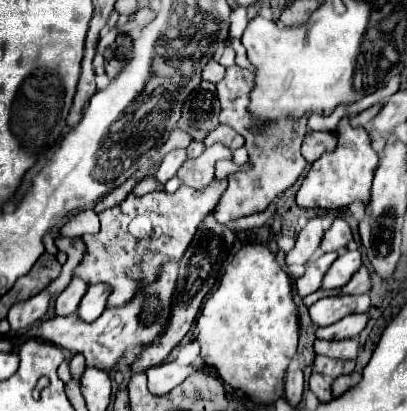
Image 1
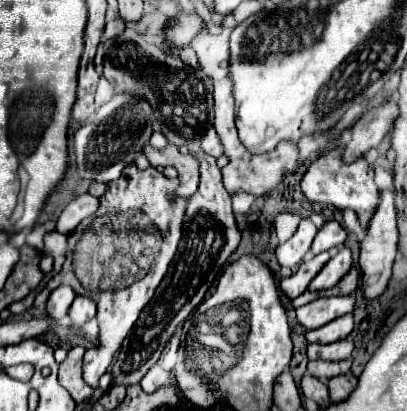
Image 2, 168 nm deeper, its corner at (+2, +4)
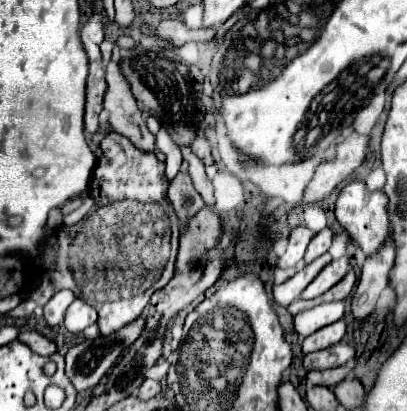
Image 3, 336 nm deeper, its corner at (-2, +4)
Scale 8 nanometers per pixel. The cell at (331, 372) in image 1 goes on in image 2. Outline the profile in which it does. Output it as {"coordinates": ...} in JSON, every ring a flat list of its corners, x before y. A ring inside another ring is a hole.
{"coordinates":[[344,360,344,362,308,362,308,374,322,380,322,382,328,382,334,376,350,372,350,364,352,364,352,360]]}

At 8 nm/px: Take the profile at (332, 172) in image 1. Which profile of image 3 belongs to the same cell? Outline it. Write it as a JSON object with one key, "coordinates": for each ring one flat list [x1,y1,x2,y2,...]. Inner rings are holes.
{"coordinates":[[356,182,342,188,336,204,336,218,342,228,350,232,350,238,354,244,358,244,366,254,374,254,390,232,390,220,388,220,388,196,382,190,370,192,366,184]]}

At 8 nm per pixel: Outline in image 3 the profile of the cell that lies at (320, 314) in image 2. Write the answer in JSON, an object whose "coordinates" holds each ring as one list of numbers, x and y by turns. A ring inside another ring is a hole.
{"coordinates":[[342,300,320,304,320,306,314,306,310,310,302,310,300,314,294,316,294,328,300,336,306,338,312,332,340,320,344,316,344,310,346,310,346,304]]}

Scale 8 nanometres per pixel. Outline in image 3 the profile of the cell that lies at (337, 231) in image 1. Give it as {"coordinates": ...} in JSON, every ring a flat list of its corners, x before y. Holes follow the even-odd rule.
{"coordinates":[[324,228,322,232,318,232,318,234,312,238,312,242,310,242,308,250,306,250,304,260,306,260,306,262,312,262,314,258,318,258,318,256,322,256,324,252,328,252,332,240,334,240,332,228]]}

